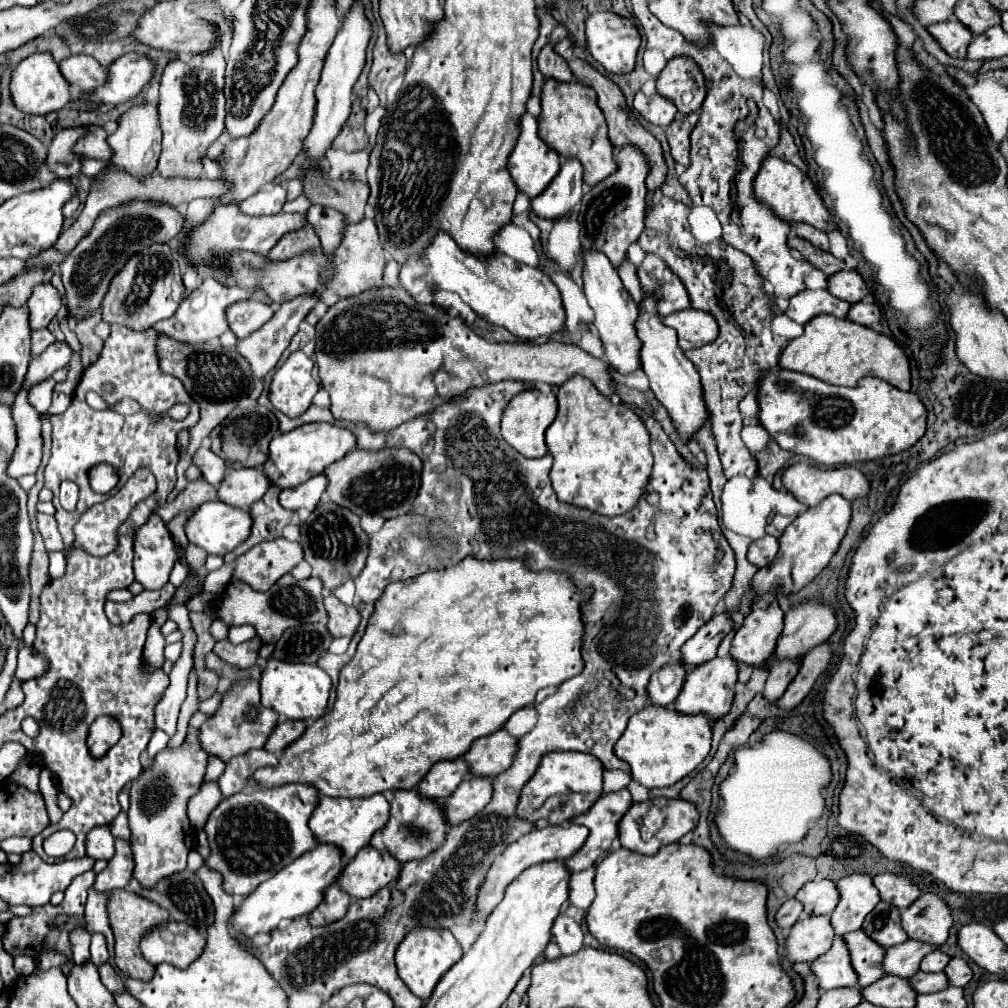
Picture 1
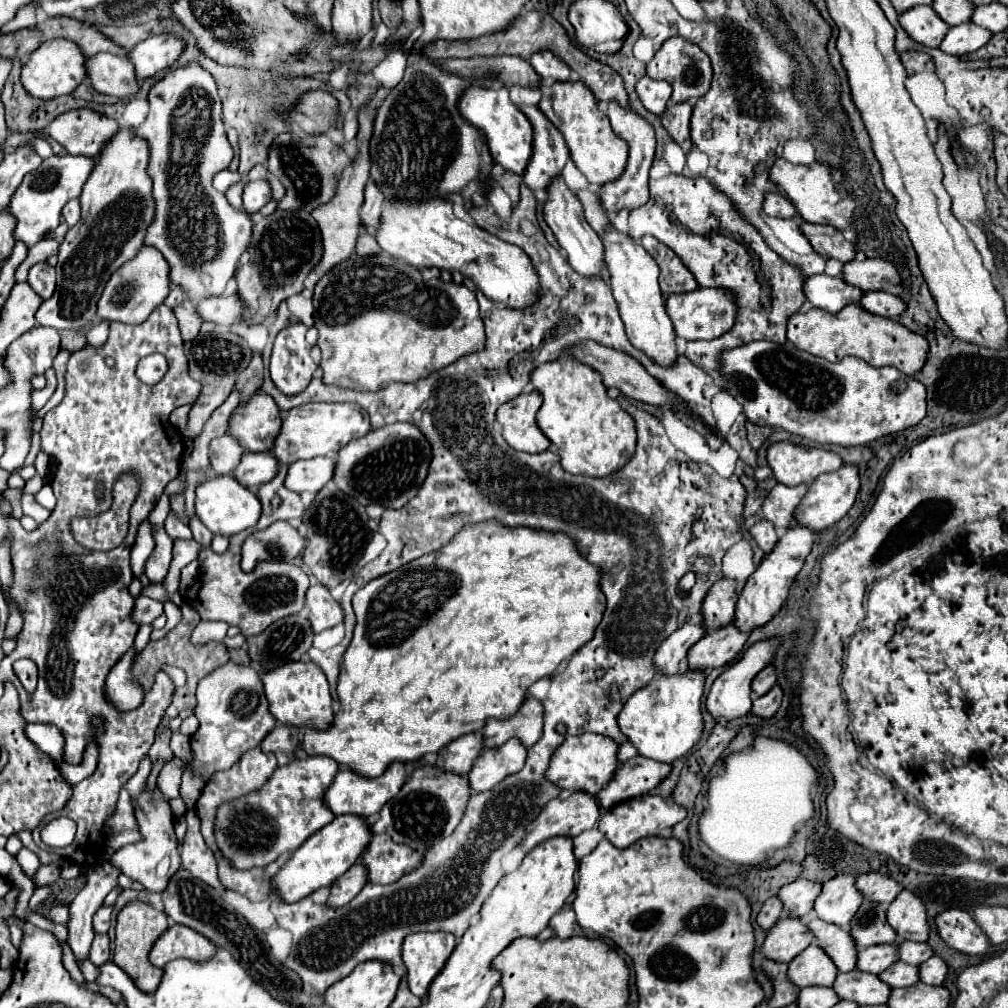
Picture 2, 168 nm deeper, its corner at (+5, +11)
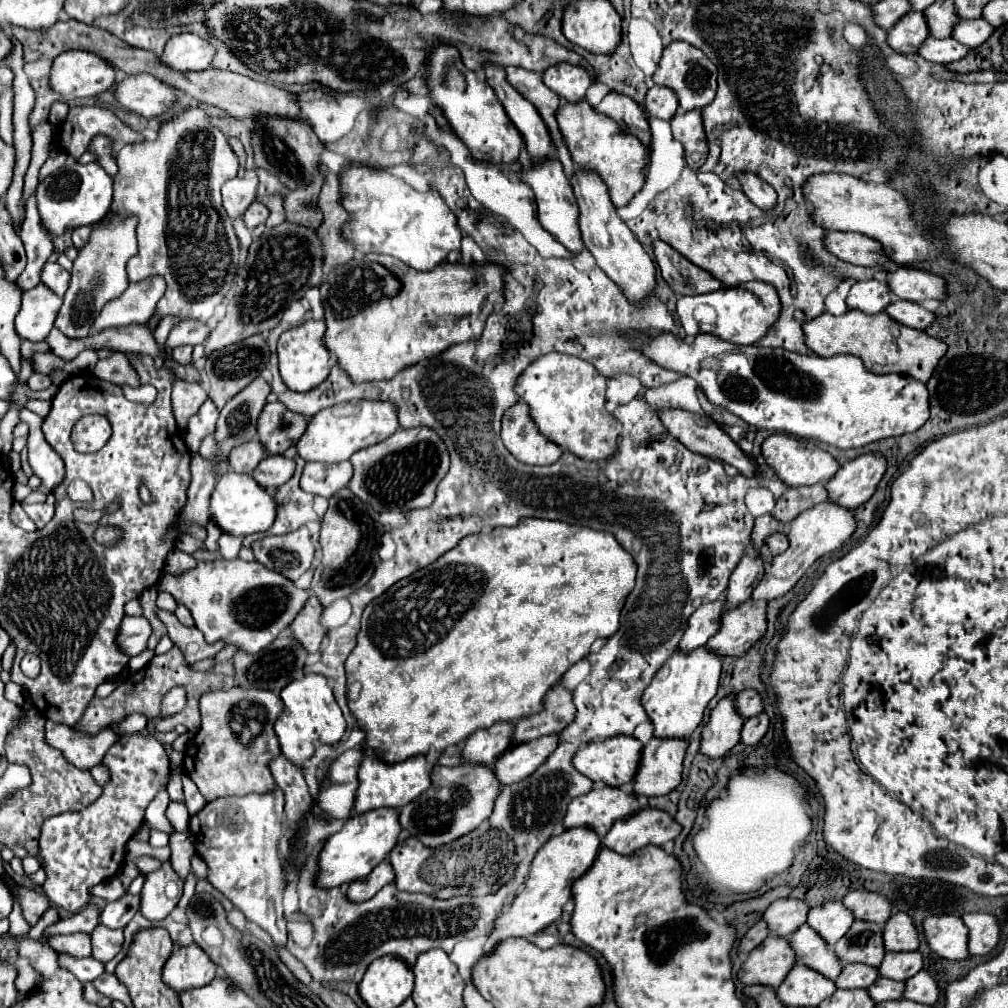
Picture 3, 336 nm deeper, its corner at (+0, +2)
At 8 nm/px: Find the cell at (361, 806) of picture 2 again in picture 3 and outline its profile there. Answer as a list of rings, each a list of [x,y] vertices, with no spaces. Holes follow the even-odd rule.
[[[368,754],[362,764],[360,764],[360,786],[358,786],[358,794],[356,794],[356,810],[358,812],[366,812],[366,810],[376,810],[376,808],[384,808],[384,806],[394,806],[394,808],[402,808],[404,804],[412,802],[416,796],[420,796],[424,790],[430,788],[430,774],[432,774],[434,762],[428,760],[424,754],[412,756],[404,762],[382,762],[382,758],[378,754]]]

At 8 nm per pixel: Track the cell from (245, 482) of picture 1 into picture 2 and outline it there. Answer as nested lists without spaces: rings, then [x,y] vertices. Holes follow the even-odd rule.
[[[245,453],[237,469],[231,473],[237,481],[249,489],[257,489],[259,485],[273,479],[277,473],[277,461],[273,461],[273,453]]]

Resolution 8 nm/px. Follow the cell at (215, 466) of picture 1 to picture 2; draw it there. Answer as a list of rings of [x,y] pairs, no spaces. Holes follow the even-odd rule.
[[[223,435],[211,441],[209,445],[209,461],[217,475],[229,475],[241,461],[243,449],[233,441],[233,437]]]

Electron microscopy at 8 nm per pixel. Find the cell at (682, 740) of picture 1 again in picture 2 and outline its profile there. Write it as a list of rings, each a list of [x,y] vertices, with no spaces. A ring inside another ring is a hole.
[[[701,671],[677,673],[673,677],[661,675],[627,699],[617,717],[617,723],[619,729],[627,735],[627,739],[635,745],[639,755],[659,763],[673,763],[699,743],[703,735],[703,683],[705,673]]]

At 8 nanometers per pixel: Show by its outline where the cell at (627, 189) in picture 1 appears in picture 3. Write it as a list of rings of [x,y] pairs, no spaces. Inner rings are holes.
[[[610,92],[608,96],[602,98],[602,102],[594,110],[614,118],[618,126],[622,126],[622,130],[638,136],[644,144],[650,144],[650,130],[648,130],[644,110],[626,94]]]

